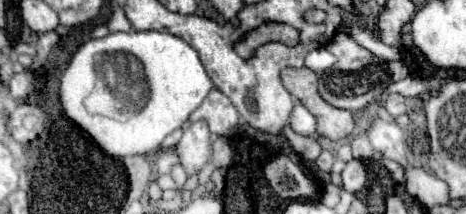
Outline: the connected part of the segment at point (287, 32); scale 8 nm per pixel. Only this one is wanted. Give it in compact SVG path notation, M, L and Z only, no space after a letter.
M266 23L262 27L250 31L246 35L246 39L236 45L236 51L240 55L252 55L256 51L256 47L262 47L270 41L284 43L284 45L292 47L298 43L298 31L290 25L284 25L284 23Z

